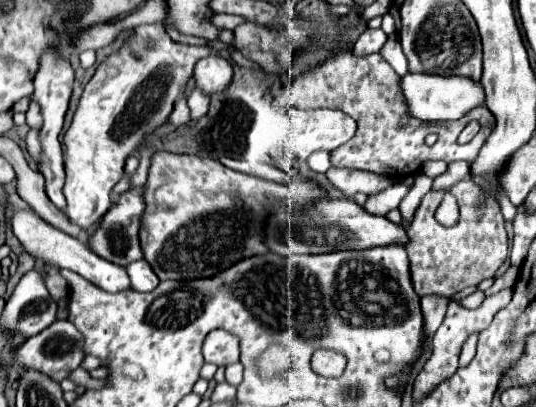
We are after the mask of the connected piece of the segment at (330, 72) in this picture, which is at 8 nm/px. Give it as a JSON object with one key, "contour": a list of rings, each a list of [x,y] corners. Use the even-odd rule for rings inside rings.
{"contour":[[[337,50],[337,54],[331,56],[327,62],[323,62],[319,68],[311,70],[305,76],[299,76],[287,88],[283,96],[283,104],[301,110],[331,108],[349,114],[357,122],[357,132],[347,144],[331,152],[331,164],[335,168],[367,170],[373,174],[385,174],[397,178],[419,174],[423,170],[423,164],[429,160],[443,160],[447,164],[457,160],[471,162],[481,150],[487,134],[491,134],[495,126],[495,118],[491,112],[487,112],[485,106],[473,108],[473,112],[467,112],[467,116],[455,122],[427,124],[421,120],[413,120],[407,114],[407,106],[403,104],[403,98],[399,96],[399,76],[381,58],[381,54],[357,58],[353,56],[353,52],[347,50]],[[471,120],[477,120],[481,124],[481,130],[469,144],[459,146],[457,136]],[[431,132],[439,134],[435,146],[427,146],[423,142],[425,136]]]}

